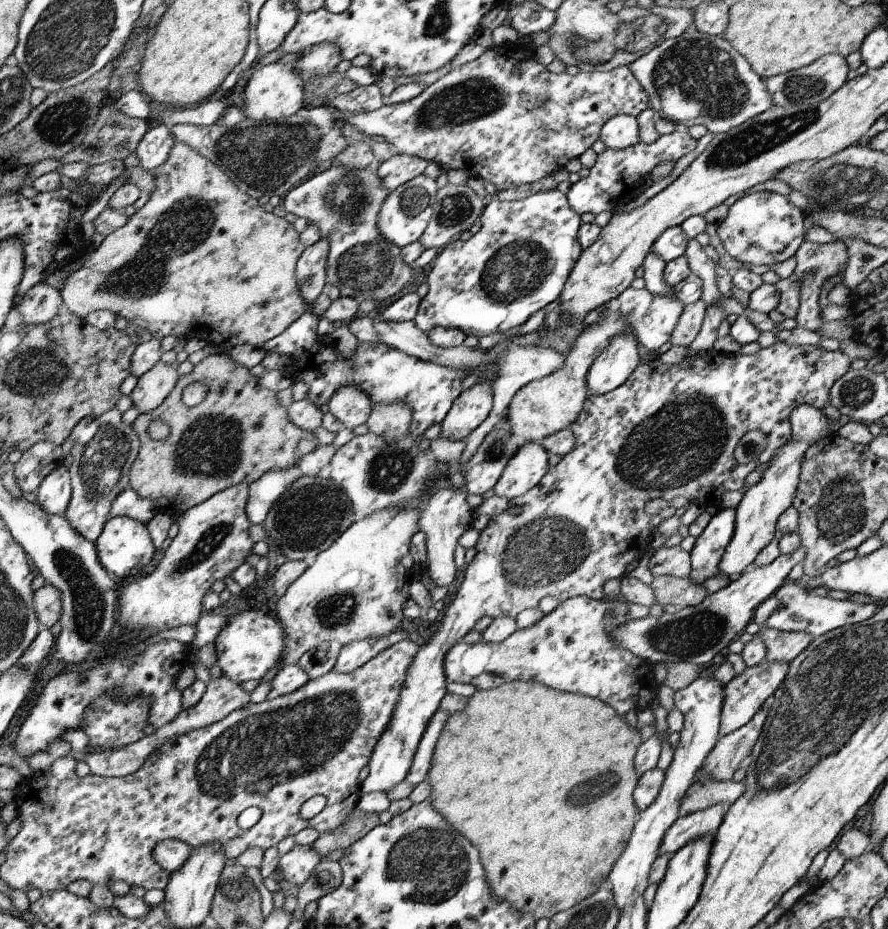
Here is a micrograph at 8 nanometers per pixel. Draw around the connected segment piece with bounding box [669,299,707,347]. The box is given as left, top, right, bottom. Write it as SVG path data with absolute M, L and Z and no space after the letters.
M702 299L684 305L682 314L669 338L674 346L690 346L701 331L706 311L707 306Z

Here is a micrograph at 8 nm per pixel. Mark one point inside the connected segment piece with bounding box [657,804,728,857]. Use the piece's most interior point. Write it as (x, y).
(685, 828)

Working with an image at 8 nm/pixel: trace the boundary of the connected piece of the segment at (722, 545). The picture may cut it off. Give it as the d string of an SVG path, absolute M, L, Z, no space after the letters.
M723 507L712 516L702 534L695 538L695 545L689 552L691 573L688 578L692 584L702 583L719 573L719 562L732 540L735 529L735 510Z

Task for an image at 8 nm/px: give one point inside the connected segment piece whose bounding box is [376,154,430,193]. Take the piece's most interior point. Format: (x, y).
(398, 169)

